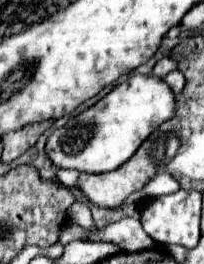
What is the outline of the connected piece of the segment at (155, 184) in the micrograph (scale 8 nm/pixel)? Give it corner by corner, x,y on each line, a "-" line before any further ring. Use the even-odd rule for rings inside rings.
159,174
159,176
155,176
145,188
133,192
133,194
131,194
119,208
115,208
115,210
121,210
121,208
125,208
125,206
129,206
129,204
133,204
133,202
137,202
137,200
141,200
141,198
159,198
159,196
171,194
171,192
175,192
175,190
179,190
179,184
175,182
175,178
171,178
169,174

